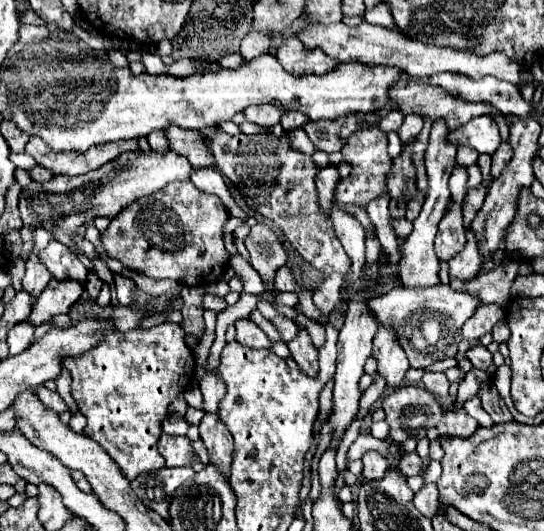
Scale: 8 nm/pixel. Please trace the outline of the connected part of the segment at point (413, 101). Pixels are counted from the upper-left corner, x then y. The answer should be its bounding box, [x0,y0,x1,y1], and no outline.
[389,80,491,132]

